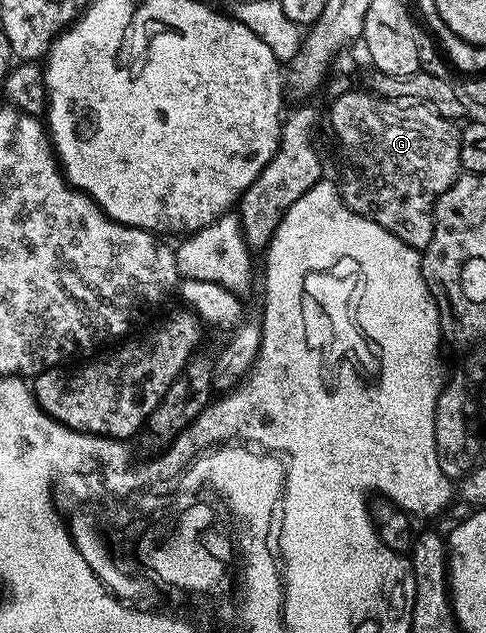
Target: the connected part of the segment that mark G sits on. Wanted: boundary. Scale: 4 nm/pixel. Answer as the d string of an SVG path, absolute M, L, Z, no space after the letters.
M351 87L330 101L330 129L342 152L342 170L336 176L338 191L343 203L353 213L372 219L408 247L424 251L434 230L434 205L460 176L459 130L451 118L442 117L425 103L380 97L373 91L363 89Z

